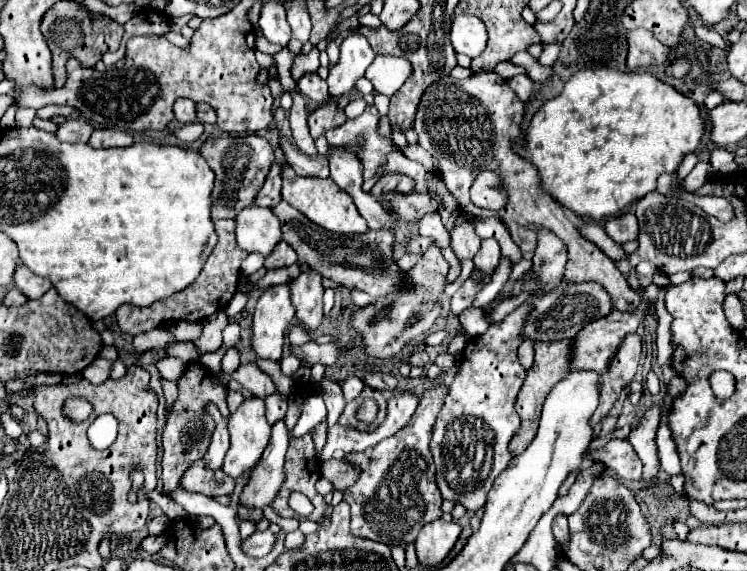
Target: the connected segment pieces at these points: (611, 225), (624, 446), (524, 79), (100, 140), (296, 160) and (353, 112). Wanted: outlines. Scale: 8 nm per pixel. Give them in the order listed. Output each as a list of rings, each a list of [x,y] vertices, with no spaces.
[[[627,212],[627,214],[621,214],[621,216],[609,218],[609,220],[605,222],[605,232],[607,232],[617,244],[625,244],[625,242],[637,240],[639,222],[637,222],[637,218],[635,218],[633,212]]]
[[[613,438],[599,450],[589,450],[593,460],[603,460],[607,468],[613,468],[625,480],[638,480],[640,478],[639,462],[641,460],[629,444],[628,440]]]
[[[515,76],[509,80],[509,86],[519,96],[521,102],[527,102],[529,92],[531,92],[531,78],[529,76]]]
[[[95,130],[93,136],[89,138],[89,144],[93,148],[113,148],[113,146],[131,146],[133,144],[133,136],[125,130]]]
[[[279,138],[279,144],[281,144],[281,150],[285,154],[285,160],[289,162],[289,166],[299,176],[319,176],[319,178],[327,178],[329,176],[327,156],[309,158],[303,152],[299,152],[299,148],[289,138]]]
[[[359,98],[359,100],[353,100],[353,102],[349,102],[347,104],[347,108],[345,108],[345,116],[349,118],[349,120],[353,120],[353,118],[357,118],[359,114],[363,114],[363,110],[365,110],[365,100],[363,98]]]

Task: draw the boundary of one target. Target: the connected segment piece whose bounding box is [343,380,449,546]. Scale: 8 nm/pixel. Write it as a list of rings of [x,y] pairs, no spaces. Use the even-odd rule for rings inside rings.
[[[439,380],[427,388],[409,424],[395,436],[379,442],[365,452],[345,454],[343,460],[351,466],[359,466],[359,482],[343,490],[343,500],[351,506],[351,534],[387,546],[413,544],[419,530],[441,518],[441,494],[435,484],[435,464],[429,452],[431,428],[445,402],[449,388]],[[373,502],[373,512],[365,512],[365,506]]]

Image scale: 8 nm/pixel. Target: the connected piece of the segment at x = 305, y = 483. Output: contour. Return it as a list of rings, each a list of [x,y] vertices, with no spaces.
[[[307,432],[299,438],[291,436],[289,450],[285,456],[285,484],[281,486],[281,492],[273,500],[271,508],[275,508],[283,518],[297,518],[297,514],[287,508],[287,498],[293,490],[299,490],[313,502],[311,520],[321,522],[321,518],[325,516],[327,504],[323,502],[323,496],[317,494],[315,490],[317,480],[319,480],[319,468],[313,452],[313,432]]]

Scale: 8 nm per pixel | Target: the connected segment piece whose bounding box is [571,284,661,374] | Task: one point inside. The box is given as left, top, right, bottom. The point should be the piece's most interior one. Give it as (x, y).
(594, 348)

